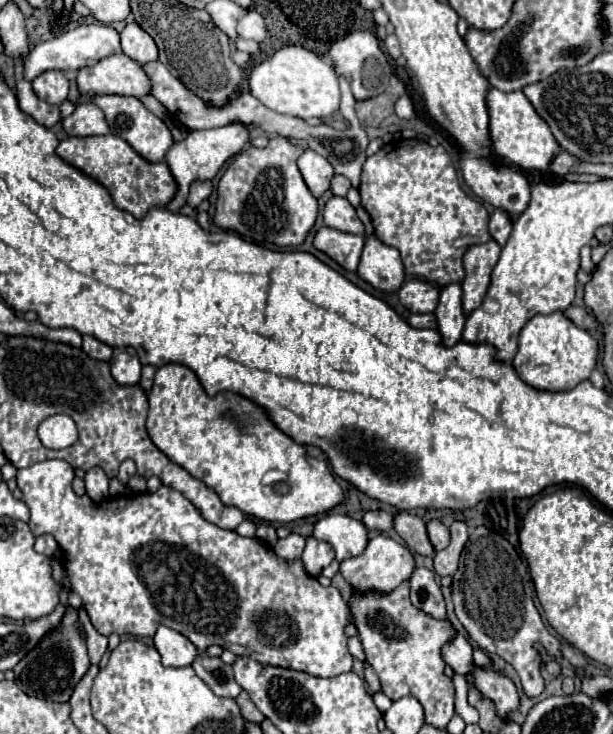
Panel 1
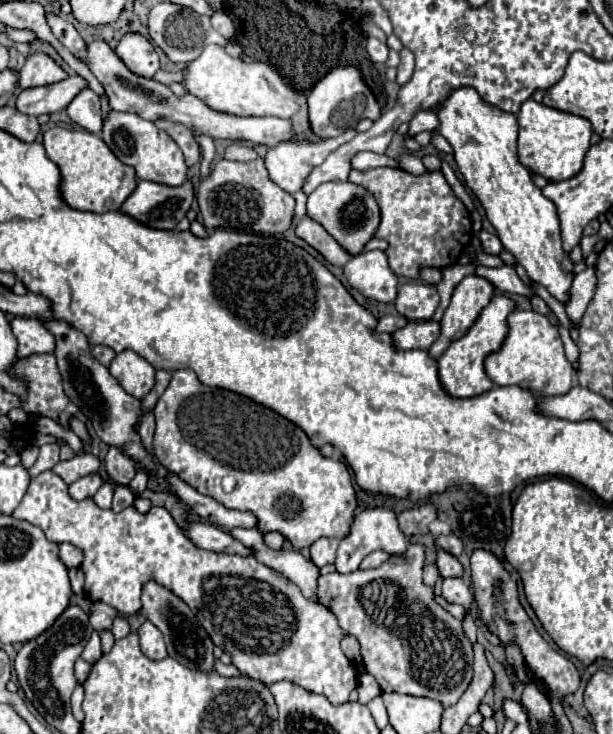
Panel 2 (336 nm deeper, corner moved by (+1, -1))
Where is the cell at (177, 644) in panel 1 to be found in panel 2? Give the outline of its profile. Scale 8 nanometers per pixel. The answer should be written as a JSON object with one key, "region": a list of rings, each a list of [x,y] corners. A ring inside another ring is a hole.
{"region":[[[144,622],[138,630],[140,636],[140,648],[142,652],[150,658],[150,660],[164,660],[168,656],[166,652],[166,644],[164,644],[164,636],[162,632],[152,624],[152,622]]]}

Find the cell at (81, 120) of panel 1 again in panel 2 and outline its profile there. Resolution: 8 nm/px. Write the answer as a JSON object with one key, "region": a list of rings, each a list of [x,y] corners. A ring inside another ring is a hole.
{"region":[[[84,88],[66,108],[68,116],[72,122],[82,126],[88,132],[100,134],[102,130],[102,108],[100,108],[100,98],[90,90]]]}

